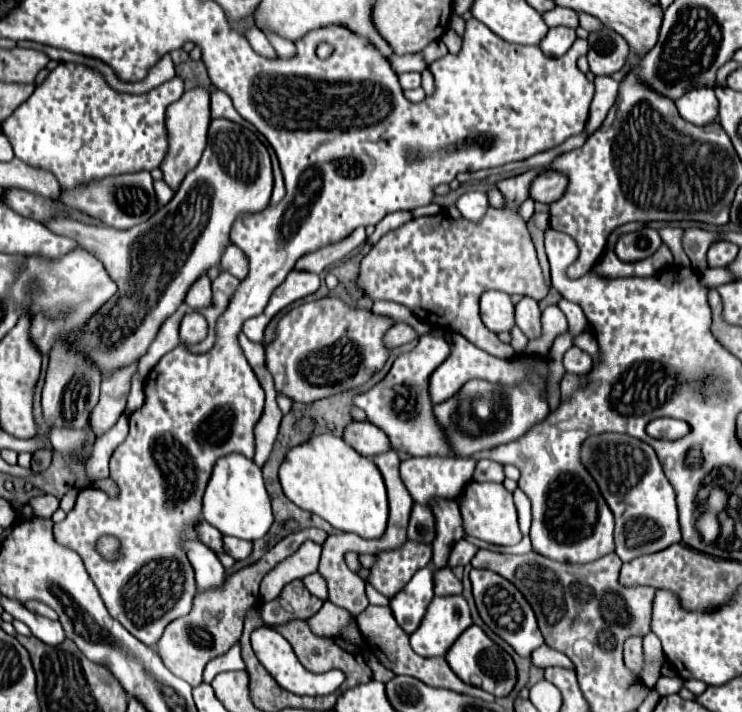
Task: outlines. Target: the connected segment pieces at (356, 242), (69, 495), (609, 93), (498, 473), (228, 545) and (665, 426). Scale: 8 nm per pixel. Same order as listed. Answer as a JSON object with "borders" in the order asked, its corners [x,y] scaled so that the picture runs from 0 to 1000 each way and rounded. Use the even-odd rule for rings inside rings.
{"borders":[[[[480,320],[469,334],[407,360],[399,368],[399,379],[415,379],[415,382],[431,385],[439,374],[458,368],[464,360],[469,360],[474,351],[480,351],[485,343],[491,343],[491,337],[493,337],[491,320]]],[[[97,684],[81,702],[81,713],[92,721],[101,709],[106,688],[102,684]]],[[[806,107],[801,112],[801,118],[803,118],[803,132],[801,132],[801,140],[795,146],[795,163],[792,163],[792,171],[790,171],[795,185],[809,180],[819,154],[827,149],[833,126],[836,126],[836,115],[822,110],[822,107]]],[[[647,646],[647,649],[642,652],[639,674],[642,674],[642,677],[677,677],[677,674],[679,674],[677,652],[671,652],[671,649],[666,649],[666,646]]],[[[302,753],[302,772],[305,772],[315,787],[329,787],[329,784],[334,784],[334,781],[340,778],[340,761]]],[[[884,587],[871,598],[873,612],[889,618],[914,618],[930,607],[930,598],[911,587]]]]}

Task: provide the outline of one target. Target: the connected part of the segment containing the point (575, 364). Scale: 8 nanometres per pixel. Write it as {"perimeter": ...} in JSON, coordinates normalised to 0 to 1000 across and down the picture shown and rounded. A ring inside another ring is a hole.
{"perimeter":[[[771,486],[760,497],[760,517],[763,522],[771,522],[771,525],[790,525],[792,517],[798,517],[798,503],[779,486]]]}

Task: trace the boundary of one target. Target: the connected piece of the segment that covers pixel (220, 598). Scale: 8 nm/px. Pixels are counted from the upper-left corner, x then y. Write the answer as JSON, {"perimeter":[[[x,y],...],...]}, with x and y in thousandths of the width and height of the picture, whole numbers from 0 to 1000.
{"perimeter":[[[415,742],[415,744],[404,744],[396,747],[391,753],[385,753],[383,758],[377,758],[367,772],[361,772],[345,792],[332,795],[315,806],[307,809],[305,820],[294,829],[294,831],[267,831],[261,840],[261,851],[259,860],[253,865],[245,865],[235,874],[229,874],[218,890],[218,896],[213,899],[213,919],[218,921],[224,938],[243,949],[245,955],[251,955],[256,963],[267,963],[272,958],[272,941],[275,935],[302,919],[313,904],[318,904],[326,893],[326,879],[329,879],[329,865],[332,860],[350,846],[350,817],[353,812],[372,798],[380,787],[385,787],[388,781],[394,781],[399,775],[399,770],[404,764],[410,764],[410,758],[415,753],[439,753],[439,747],[429,744],[429,742]]]}

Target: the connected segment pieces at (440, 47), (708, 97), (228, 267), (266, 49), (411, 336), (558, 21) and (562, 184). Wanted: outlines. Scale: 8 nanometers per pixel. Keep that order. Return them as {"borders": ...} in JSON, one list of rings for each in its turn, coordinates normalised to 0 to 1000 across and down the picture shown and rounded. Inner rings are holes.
{"borders":[[[[590,56],[590,59],[585,59],[585,62],[580,62],[571,73],[571,87],[580,93],[585,84],[590,84],[590,81],[596,81],[596,79],[601,79],[604,76],[604,70],[601,70],[601,65],[598,65],[598,59],[596,56]]],[[[941,124],[925,129],[919,138],[911,140],[911,149],[916,163],[935,177],[968,171],[968,140],[960,124]]],[[[310,343],[310,346],[305,348],[305,354],[302,354],[302,360],[299,360],[296,376],[305,379],[305,382],[310,382],[310,385],[315,385],[315,388],[323,390],[323,393],[332,390],[332,385],[334,385],[334,365],[332,365],[332,357],[329,357],[321,346]]],[[[337,34],[337,39],[332,42],[332,53],[334,53],[337,65],[340,65],[348,76],[353,76],[353,79],[358,79],[358,81],[372,81],[369,67],[364,65],[364,59],[358,56],[358,51],[356,51],[342,34]]],[[[536,452],[536,455],[531,455],[531,458],[520,466],[518,475],[520,475],[520,483],[523,483],[523,486],[534,489],[534,486],[542,486],[542,483],[550,483],[550,480],[561,478],[563,469],[561,469],[561,463],[558,463],[553,455]]],[[[749,8],[747,14],[730,20],[730,25],[736,28],[736,34],[741,39],[749,39],[749,37],[765,37],[765,39],[779,39],[779,17],[768,14],[768,11],[757,11],[757,8]]],[[[733,242],[728,244],[717,261],[714,261],[714,278],[722,284],[736,284],[744,287],[747,281],[760,275],[760,267],[765,264],[765,250],[757,242]]]]}

